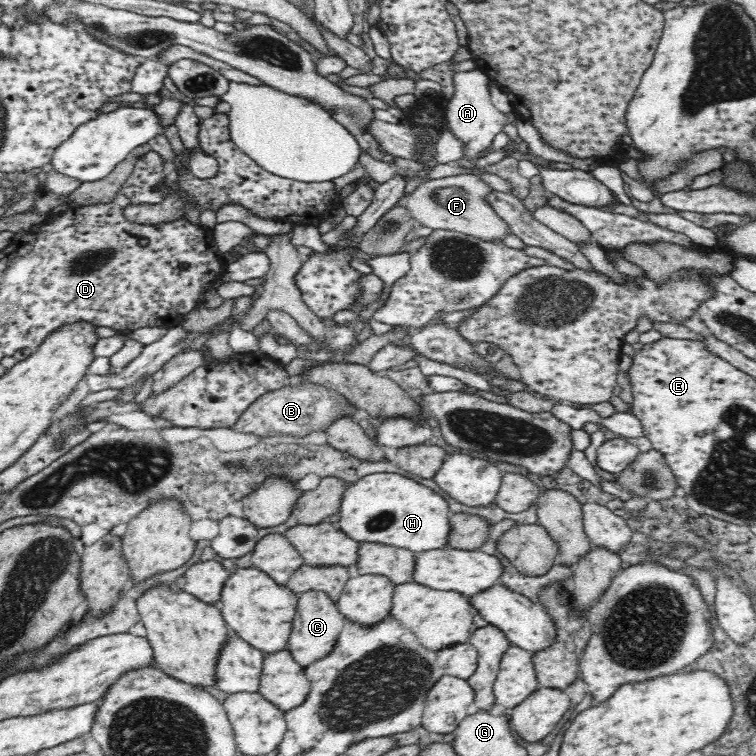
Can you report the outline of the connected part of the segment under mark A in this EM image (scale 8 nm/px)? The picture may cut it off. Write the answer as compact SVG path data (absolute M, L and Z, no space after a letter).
M477 67L470 71L458 71L454 73L453 84L456 92L447 102L444 108L444 115L447 119L447 129L451 130L453 136L463 144L466 158L475 160L492 146L492 140L507 123L515 125L516 115L514 112L502 113L494 107L489 92L488 83L490 78Z

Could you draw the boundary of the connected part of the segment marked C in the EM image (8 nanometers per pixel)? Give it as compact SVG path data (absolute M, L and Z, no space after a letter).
M310 590L310 592L298 593L297 597L298 604L292 620L292 632L288 638L287 649L294 660L306 669L312 665L312 662L324 659L333 651L338 634L347 620L338 610L336 603L325 592Z

